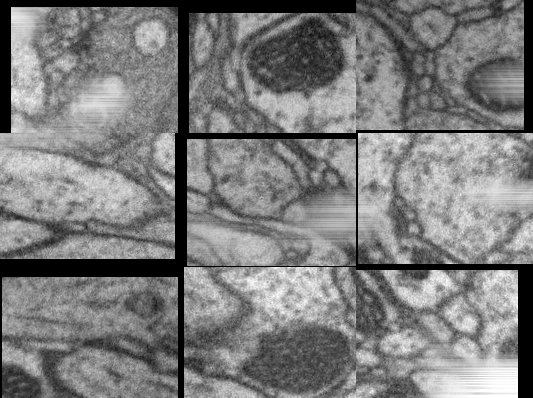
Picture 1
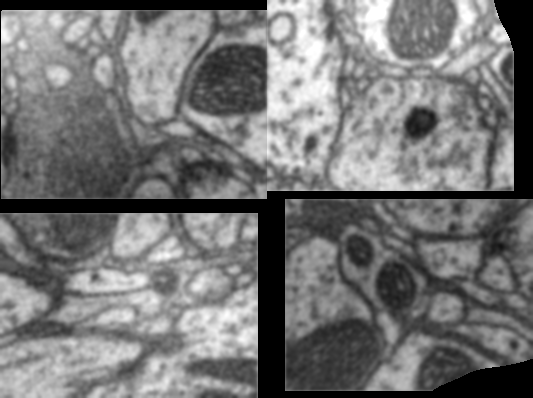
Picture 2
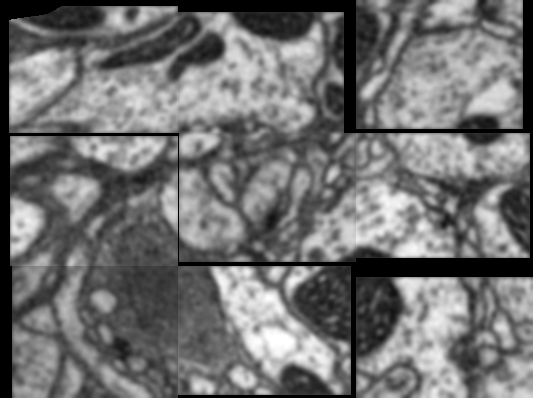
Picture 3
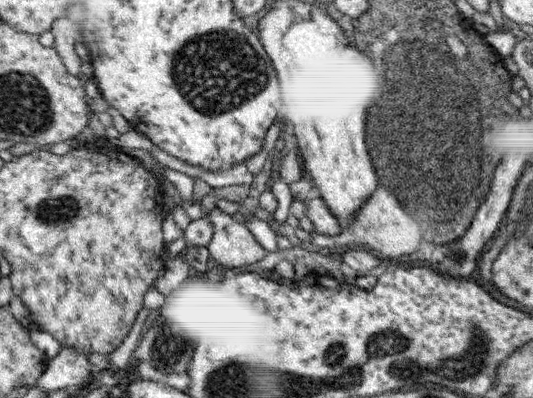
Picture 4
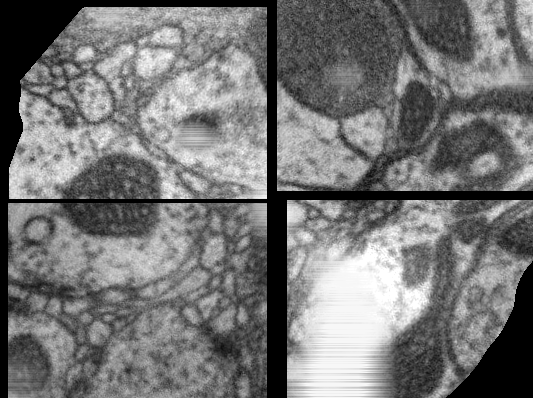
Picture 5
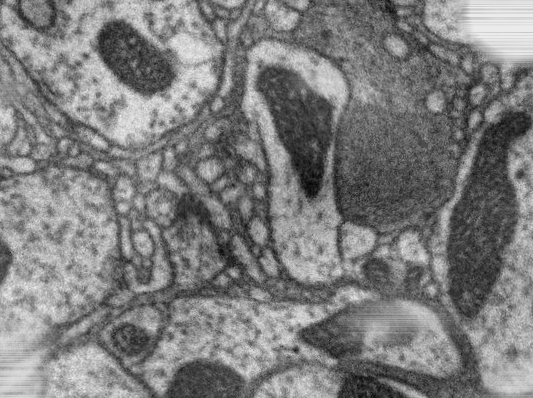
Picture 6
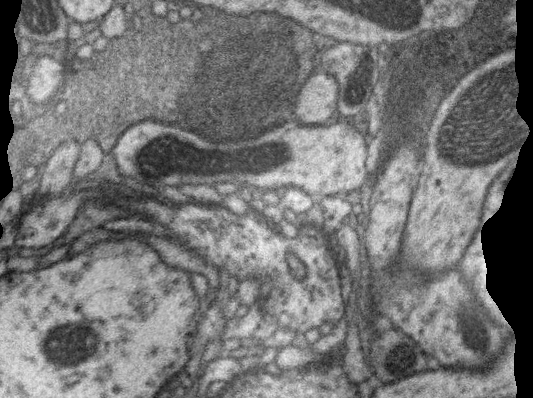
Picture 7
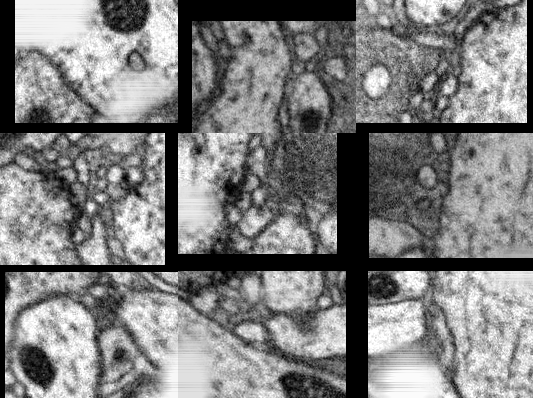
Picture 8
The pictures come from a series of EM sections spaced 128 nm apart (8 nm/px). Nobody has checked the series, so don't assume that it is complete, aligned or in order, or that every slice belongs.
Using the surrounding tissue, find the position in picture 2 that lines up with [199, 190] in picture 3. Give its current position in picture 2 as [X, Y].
[159, 248]

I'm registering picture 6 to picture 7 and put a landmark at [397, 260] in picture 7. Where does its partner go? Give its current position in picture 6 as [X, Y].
[229, 334]

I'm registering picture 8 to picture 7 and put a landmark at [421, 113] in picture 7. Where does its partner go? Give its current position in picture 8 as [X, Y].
[374, 355]

